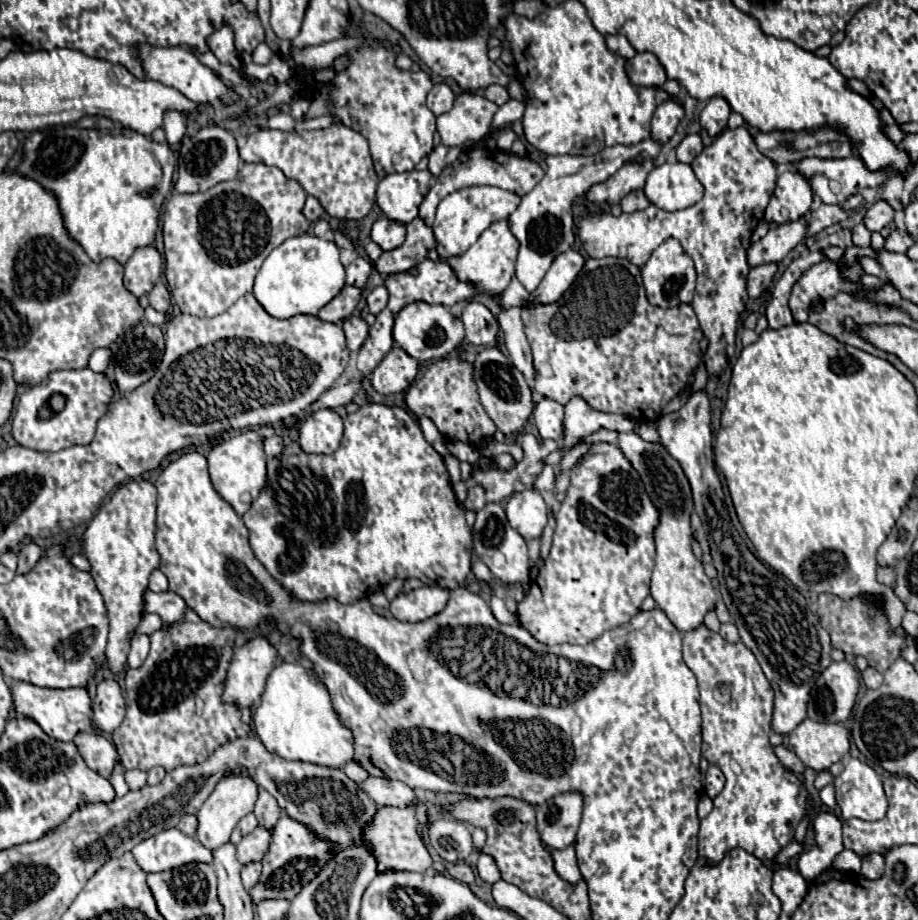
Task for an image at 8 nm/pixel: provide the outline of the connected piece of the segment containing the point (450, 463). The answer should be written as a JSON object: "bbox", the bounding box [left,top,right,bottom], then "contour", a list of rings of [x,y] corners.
{"bbox":[445,454,461,484],"contour":[[[447,454],[447,456],[445,456],[445,466],[447,466],[447,470],[449,470],[451,482],[453,482],[453,484],[459,482],[459,480],[461,480],[461,476],[459,476],[459,460],[457,460],[453,454]]]}

